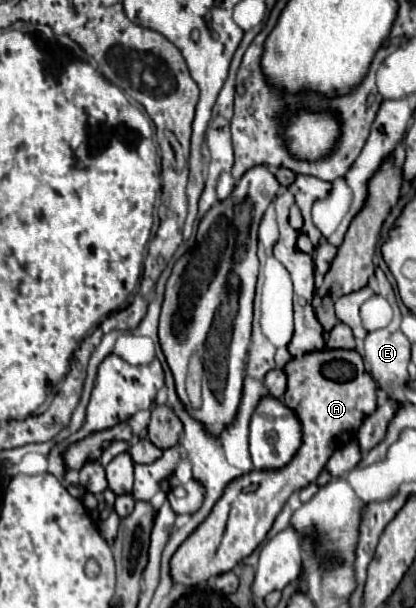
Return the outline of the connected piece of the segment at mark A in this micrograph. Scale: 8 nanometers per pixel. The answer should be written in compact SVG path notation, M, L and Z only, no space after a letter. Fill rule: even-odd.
M322 349L322 351L314 351L308 353L300 359L292 359L290 363L286 363L284 367L286 379L288 379L288 389L284 393L284 405L288 409L294 411L294 415L300 421L302 427L302 445L296 451L296 455L292 457L292 461L280 469L264 469L264 471L250 471L238 479L234 479L228 485L228 491L224 491L224 495L220 497L220 503L216 503L216 507L212 507L212 515L208 515L200 527L180 545L180 549L174 553L170 569L172 569L172 577L174 583L182 583L182 585L198 585L202 581L208 581L214 575L232 571L244 557L248 557L264 539L266 533L272 529L274 519L278 517L278 513L282 511L284 503L288 501L288 497L294 491L304 489L308 483L314 483L316 477L320 475L320 471L326 467L326 461L330 459L330 455L344 447L344 443L350 443L356 433L358 427L362 425L362 421L374 413L376 409L376 383L372 379L372 375L366 371L362 357L356 351L344 351L344 349ZM336 359L344 359L346 361L346 383L338 383L332 379L322 377L320 367L326 361L336 361Z

